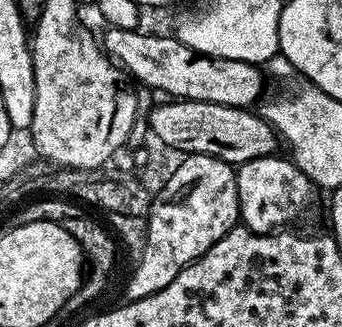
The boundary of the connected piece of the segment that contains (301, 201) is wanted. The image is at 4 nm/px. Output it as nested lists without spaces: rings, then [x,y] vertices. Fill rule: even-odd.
[[[272,155],[261,159],[249,159],[249,163],[238,166],[237,199],[242,224],[255,233],[274,233],[282,230],[290,221],[295,221],[311,205],[311,196],[317,193],[316,186],[295,162],[286,156]]]

